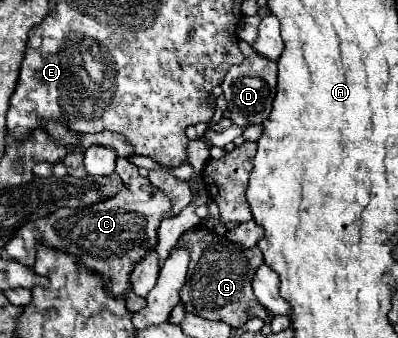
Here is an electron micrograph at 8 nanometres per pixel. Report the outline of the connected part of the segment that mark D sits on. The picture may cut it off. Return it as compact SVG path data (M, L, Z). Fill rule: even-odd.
M239 41L239 49L243 51L245 61L239 67L231 67L223 81L223 97L227 99L227 109L231 111L231 121L235 125L261 125L269 113L275 99L275 85L277 85L277 63L271 59L263 59L251 51L247 41Z

